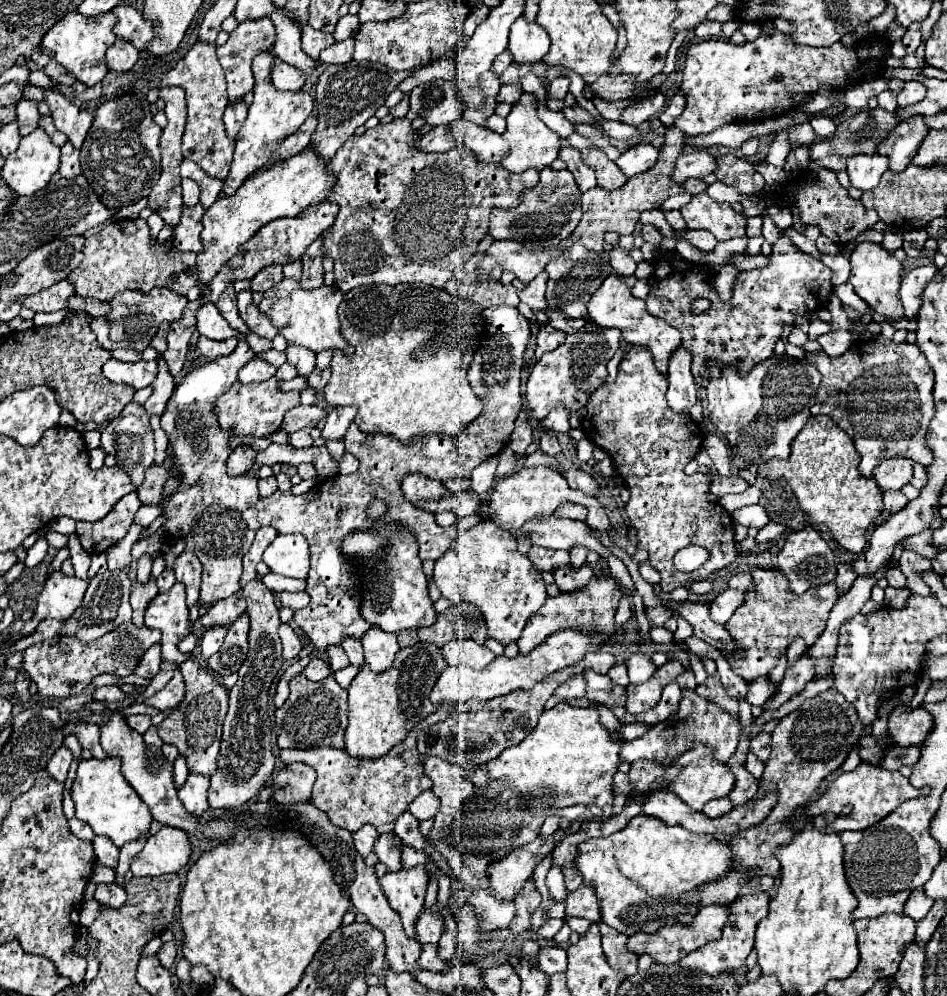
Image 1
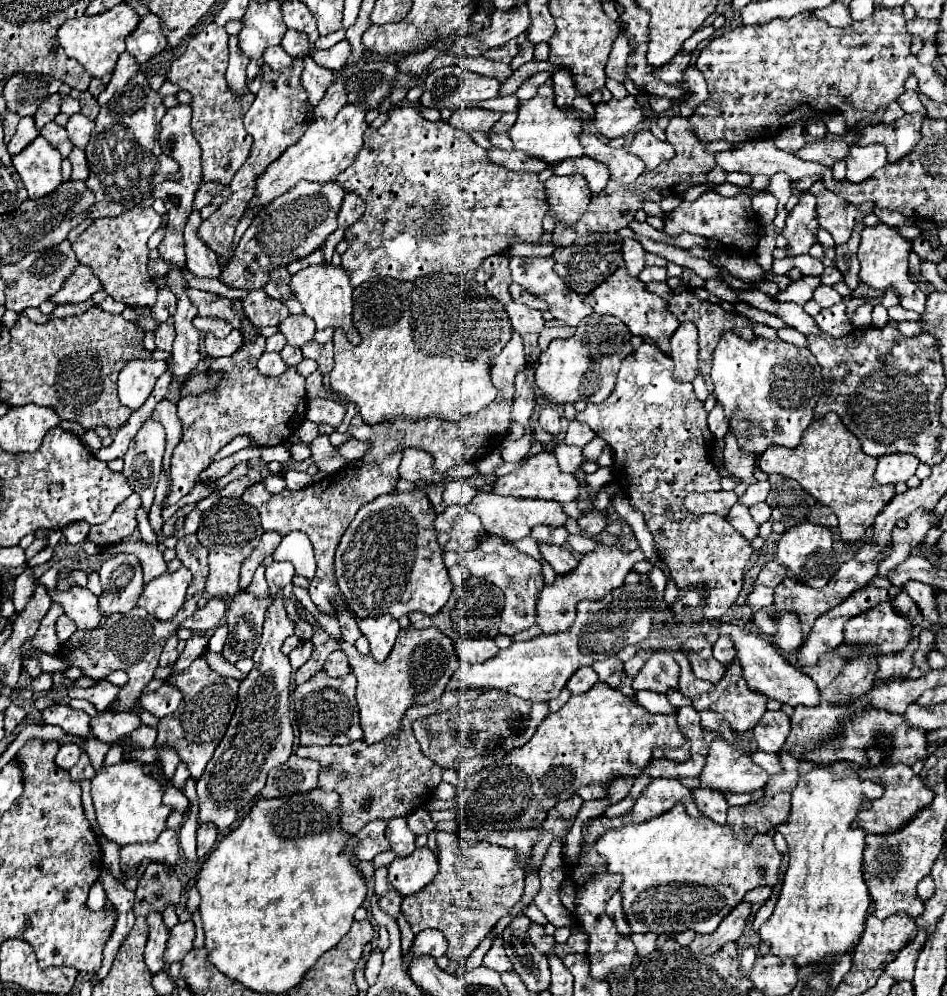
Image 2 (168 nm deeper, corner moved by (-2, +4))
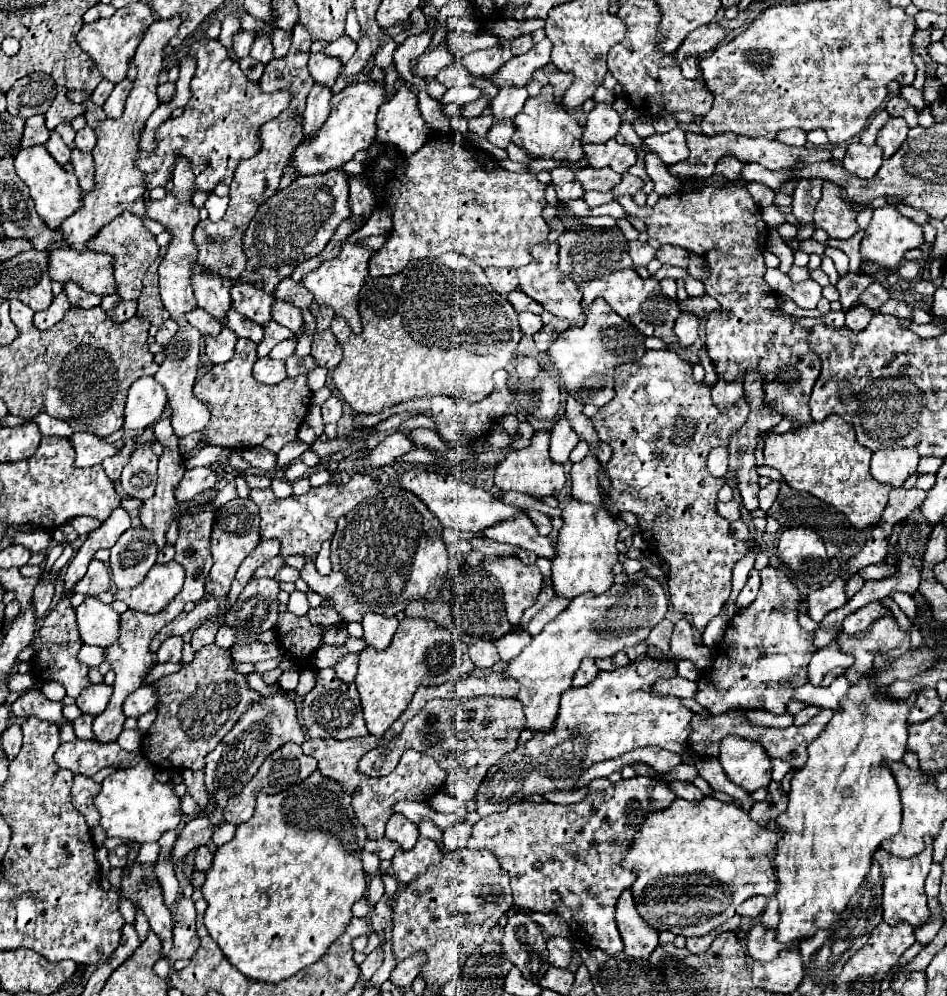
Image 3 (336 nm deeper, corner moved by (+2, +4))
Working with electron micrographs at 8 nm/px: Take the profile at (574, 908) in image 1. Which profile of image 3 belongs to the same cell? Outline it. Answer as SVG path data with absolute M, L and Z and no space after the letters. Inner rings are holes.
M630 889L622 891L616 903L616 923L618 931L622 933L624 941L624 953L638 959L648 959L648 955L658 945L658 933L648 927L642 917L636 913L634 899Z

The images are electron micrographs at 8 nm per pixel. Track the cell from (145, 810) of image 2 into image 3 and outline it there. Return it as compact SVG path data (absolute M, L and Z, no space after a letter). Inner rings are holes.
M142 759L136 767L118 769L102 781L100 793L94 797L94 805L100 811L100 825L106 837L120 837L134 843L158 841L164 831L176 829L182 811L180 797L174 795L170 785L154 779L154 765Z

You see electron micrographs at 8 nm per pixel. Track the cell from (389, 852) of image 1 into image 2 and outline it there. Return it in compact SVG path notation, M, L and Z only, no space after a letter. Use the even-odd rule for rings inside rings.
M404 817L388 821L386 837L388 837L390 845L392 845L392 851L398 857L408 857L416 849L416 835L412 833L412 829L408 827L408 823L406 823Z

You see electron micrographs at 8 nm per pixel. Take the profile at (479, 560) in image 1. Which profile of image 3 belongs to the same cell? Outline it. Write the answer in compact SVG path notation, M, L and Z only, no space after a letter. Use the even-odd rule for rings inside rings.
M504 555L504 557L490 557L490 561L482 559L480 567L494 575L504 591L504 605L506 605L506 617L510 625L518 627L522 613L536 601L540 587L542 587L542 575L536 565L524 565L518 557Z

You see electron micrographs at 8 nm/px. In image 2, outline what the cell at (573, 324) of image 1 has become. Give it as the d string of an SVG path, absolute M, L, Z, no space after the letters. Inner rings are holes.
M512 257L510 259L510 269L512 269L512 279L514 283L520 283L528 293L544 299L550 307L550 313L556 319L562 319L570 325L578 325L584 317L588 317L592 313L592 307L586 303L586 299L582 299L574 289L570 289L556 273L554 273L554 259L552 257Z

